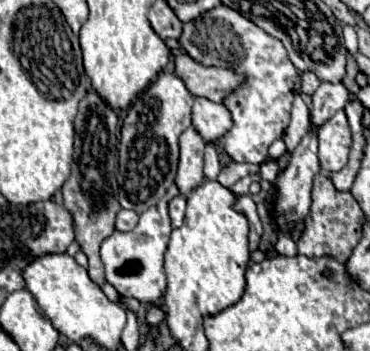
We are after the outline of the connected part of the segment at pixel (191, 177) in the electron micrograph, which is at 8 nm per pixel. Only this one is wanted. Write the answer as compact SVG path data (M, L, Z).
M188 127L180 135L180 165L176 175L176 185L180 195L188 195L192 189L204 183L204 147L206 141L200 137L196 127Z

